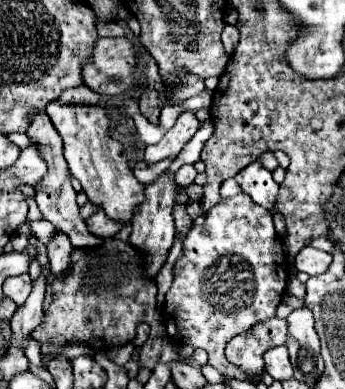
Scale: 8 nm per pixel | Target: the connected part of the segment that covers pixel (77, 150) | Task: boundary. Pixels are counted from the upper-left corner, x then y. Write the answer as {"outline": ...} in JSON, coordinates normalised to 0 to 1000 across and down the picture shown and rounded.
{"outline":[[[148,260],[130,290],[148,301],[159,332],[183,357],[188,409],[200,419],[206,450],[235,470],[258,517],[275,517],[304,537],[304,548],[357,573],[380,568],[380,548],[403,517],[414,517],[414,476],[391,460],[368,424],[357,373],[316,352],[316,301],[287,270],[171,270]]]}

